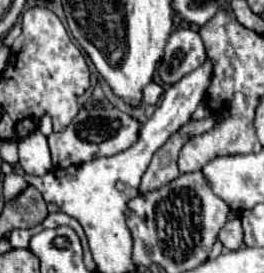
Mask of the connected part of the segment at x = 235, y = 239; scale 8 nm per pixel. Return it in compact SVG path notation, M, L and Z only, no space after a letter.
M239 219L227 221L225 227L219 231L219 241L227 247L227 249L239 249L243 245L243 227Z

